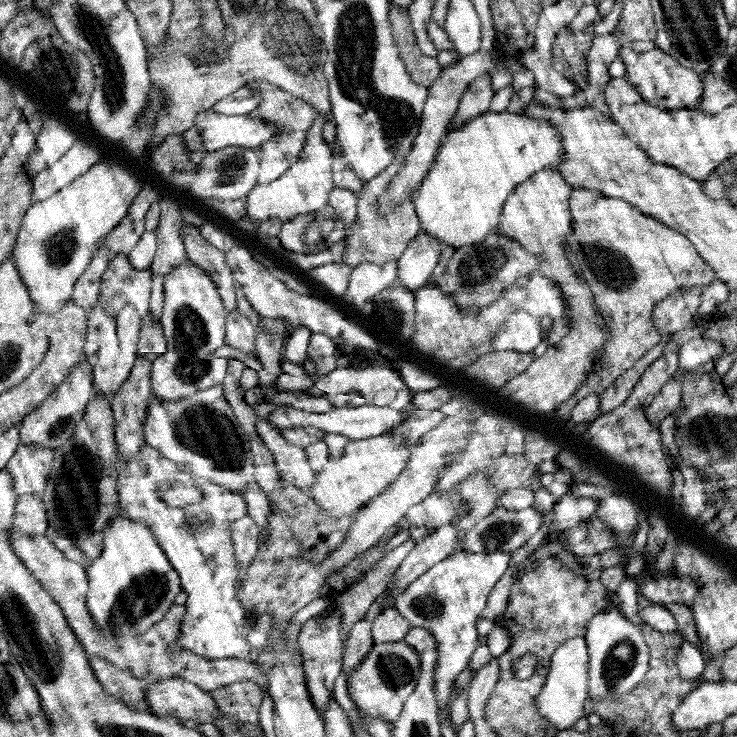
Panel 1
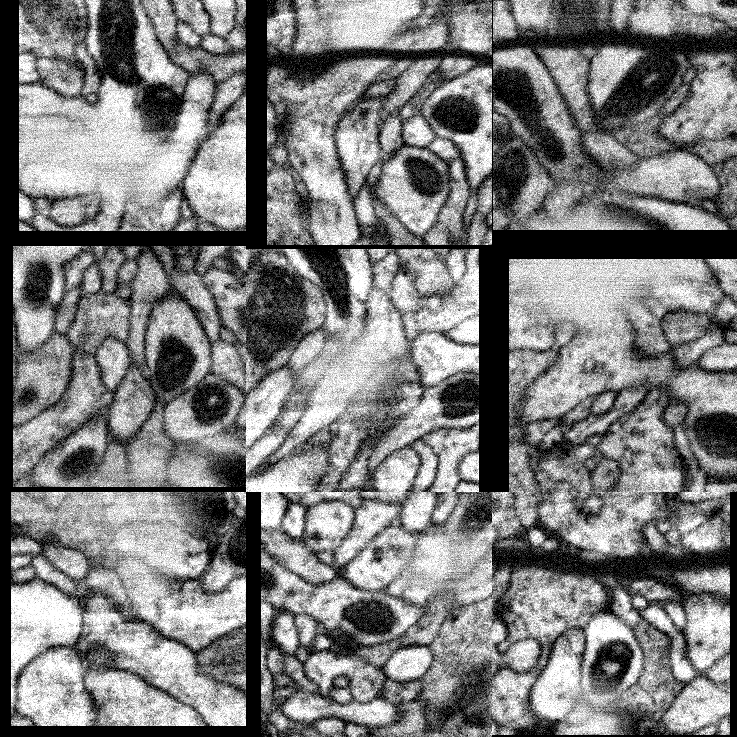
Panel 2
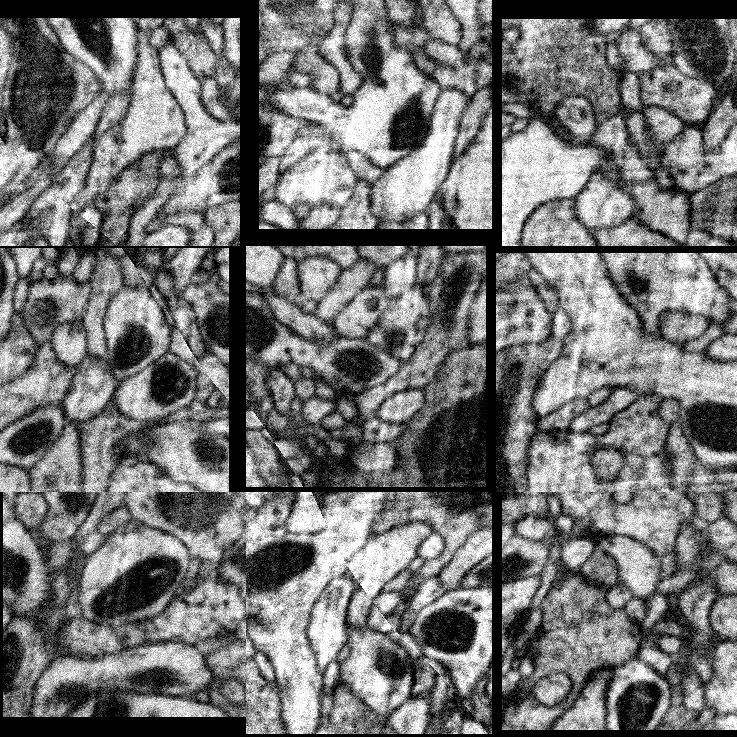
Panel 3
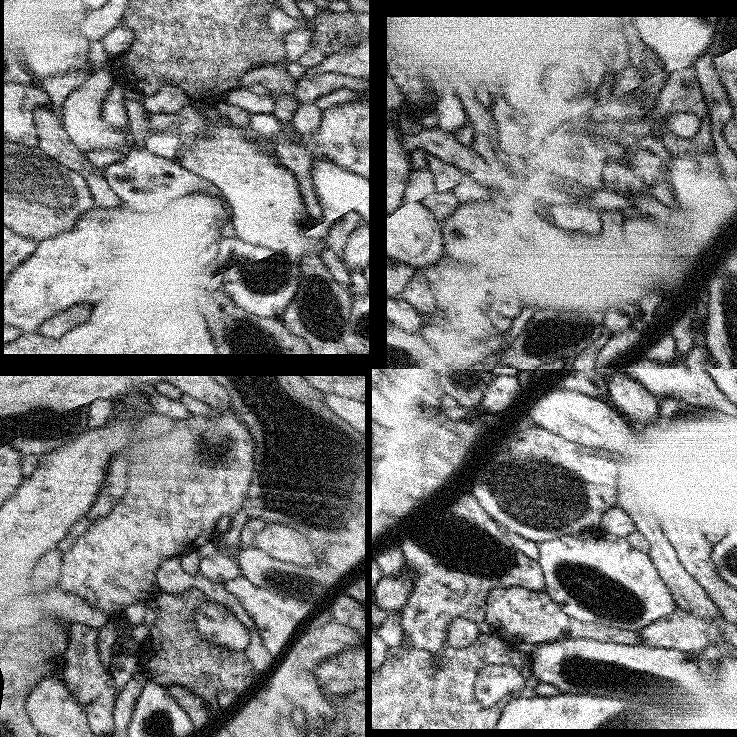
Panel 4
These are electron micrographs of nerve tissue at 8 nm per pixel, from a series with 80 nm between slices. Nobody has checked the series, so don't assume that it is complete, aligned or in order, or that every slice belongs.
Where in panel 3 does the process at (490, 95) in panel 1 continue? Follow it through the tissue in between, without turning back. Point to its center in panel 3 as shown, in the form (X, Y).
(478, 105)

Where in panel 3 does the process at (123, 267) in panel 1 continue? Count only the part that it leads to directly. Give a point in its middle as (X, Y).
(50, 302)

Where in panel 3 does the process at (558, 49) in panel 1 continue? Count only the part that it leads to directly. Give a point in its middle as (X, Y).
(559, 56)

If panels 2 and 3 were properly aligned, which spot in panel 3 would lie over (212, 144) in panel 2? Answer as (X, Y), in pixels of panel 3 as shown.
(464, 149)

